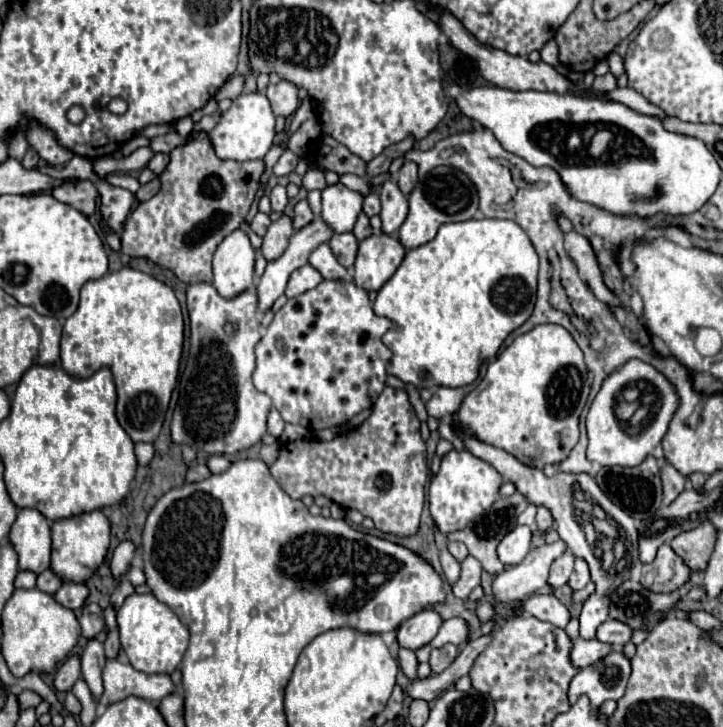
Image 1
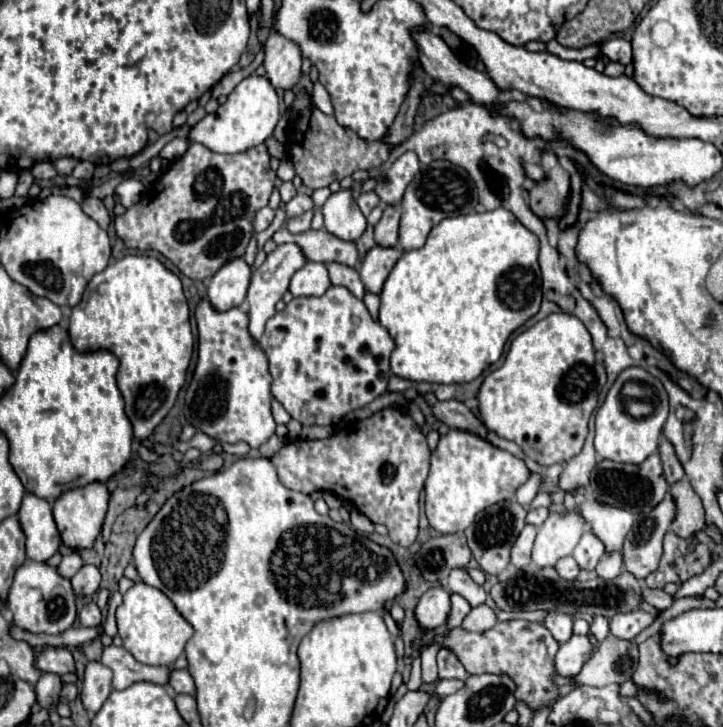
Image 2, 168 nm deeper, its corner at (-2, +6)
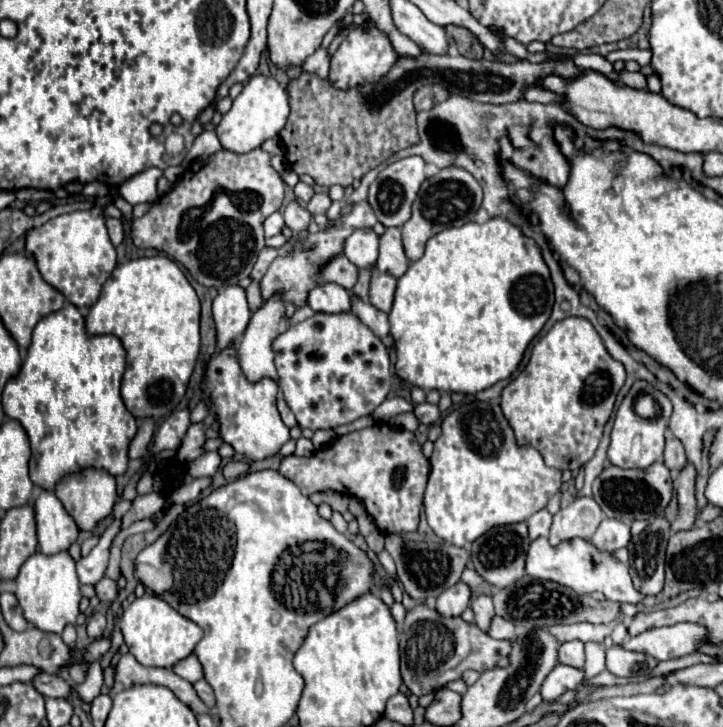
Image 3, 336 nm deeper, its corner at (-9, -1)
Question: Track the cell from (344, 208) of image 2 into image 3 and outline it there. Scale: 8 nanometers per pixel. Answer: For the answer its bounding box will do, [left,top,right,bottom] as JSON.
[344,228,378,268]

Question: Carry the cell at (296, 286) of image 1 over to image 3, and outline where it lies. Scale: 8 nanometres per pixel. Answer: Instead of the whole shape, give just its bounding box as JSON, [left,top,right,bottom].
[308,282,350,314]

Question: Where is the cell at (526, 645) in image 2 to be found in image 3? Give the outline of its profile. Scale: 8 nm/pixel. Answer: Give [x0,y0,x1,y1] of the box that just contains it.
[398,604,512,696]

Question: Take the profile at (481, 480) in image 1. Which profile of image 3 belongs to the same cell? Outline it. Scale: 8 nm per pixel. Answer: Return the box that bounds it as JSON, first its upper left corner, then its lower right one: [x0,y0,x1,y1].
[424,400,562,546]

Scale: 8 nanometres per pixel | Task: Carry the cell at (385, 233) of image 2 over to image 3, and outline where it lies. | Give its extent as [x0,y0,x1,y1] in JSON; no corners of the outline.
[378,226,408,278]

